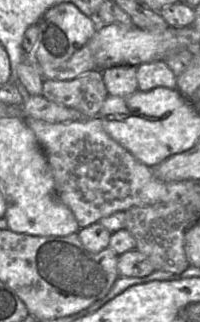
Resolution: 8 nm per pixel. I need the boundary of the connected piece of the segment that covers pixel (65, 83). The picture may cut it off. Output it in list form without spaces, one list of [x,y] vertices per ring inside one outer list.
[[[94,69],[71,80],[44,79],[42,95],[74,108],[85,118],[97,117],[108,96],[102,71]]]

